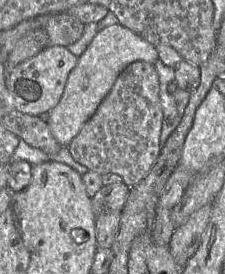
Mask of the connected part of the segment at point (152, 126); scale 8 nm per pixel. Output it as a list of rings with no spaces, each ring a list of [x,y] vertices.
[[[136,61],[119,74],[94,115],[67,148],[73,159],[89,171],[119,175],[122,183],[133,187],[146,177],[160,154],[162,119],[155,66]]]

